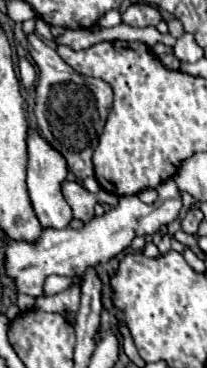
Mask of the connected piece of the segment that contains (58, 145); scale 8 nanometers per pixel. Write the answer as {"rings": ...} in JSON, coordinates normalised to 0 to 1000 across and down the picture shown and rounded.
{"rings":[[[179,46],[111,57],[111,90],[130,95],[130,111],[140,111],[130,133],[188,182],[188,220],[169,236],[179,351],[198,372],[314,427],[324,454],[372,481],[372,492],[401,492],[449,476],[440,427],[498,361],[517,307],[546,285],[546,242],[527,226],[459,209],[391,204],[353,182],[333,182],[275,149],[275,139],[227,128],[198,111],[198,101],[169,90],[169,57]]]}

